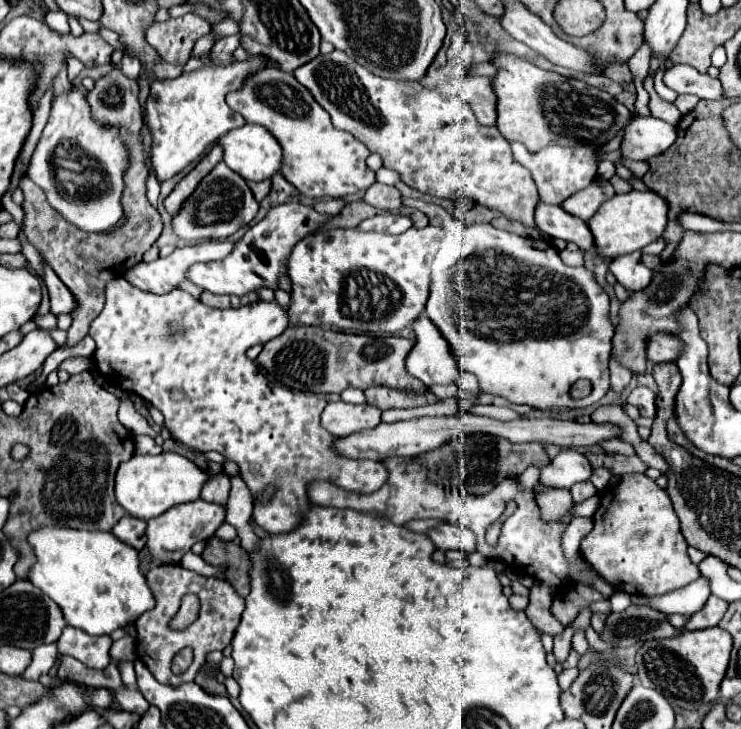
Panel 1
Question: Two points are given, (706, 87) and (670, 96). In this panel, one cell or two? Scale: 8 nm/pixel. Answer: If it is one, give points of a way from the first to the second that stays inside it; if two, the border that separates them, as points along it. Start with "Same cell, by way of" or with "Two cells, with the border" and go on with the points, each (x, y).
Two cells, with the border (668, 64), (668, 69), (666, 70), (666, 74), (664, 74), (664, 84), (666, 84), (668, 88), (674, 90), (674, 92), (677, 92), (679, 95)

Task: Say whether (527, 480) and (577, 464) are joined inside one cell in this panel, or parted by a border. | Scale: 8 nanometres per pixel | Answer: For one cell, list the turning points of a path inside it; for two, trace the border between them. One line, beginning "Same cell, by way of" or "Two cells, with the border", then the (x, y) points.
Two cells, with the border (533, 491), (534, 486), (537, 484), (537, 477), (539, 477), (540, 475), (540, 469)

